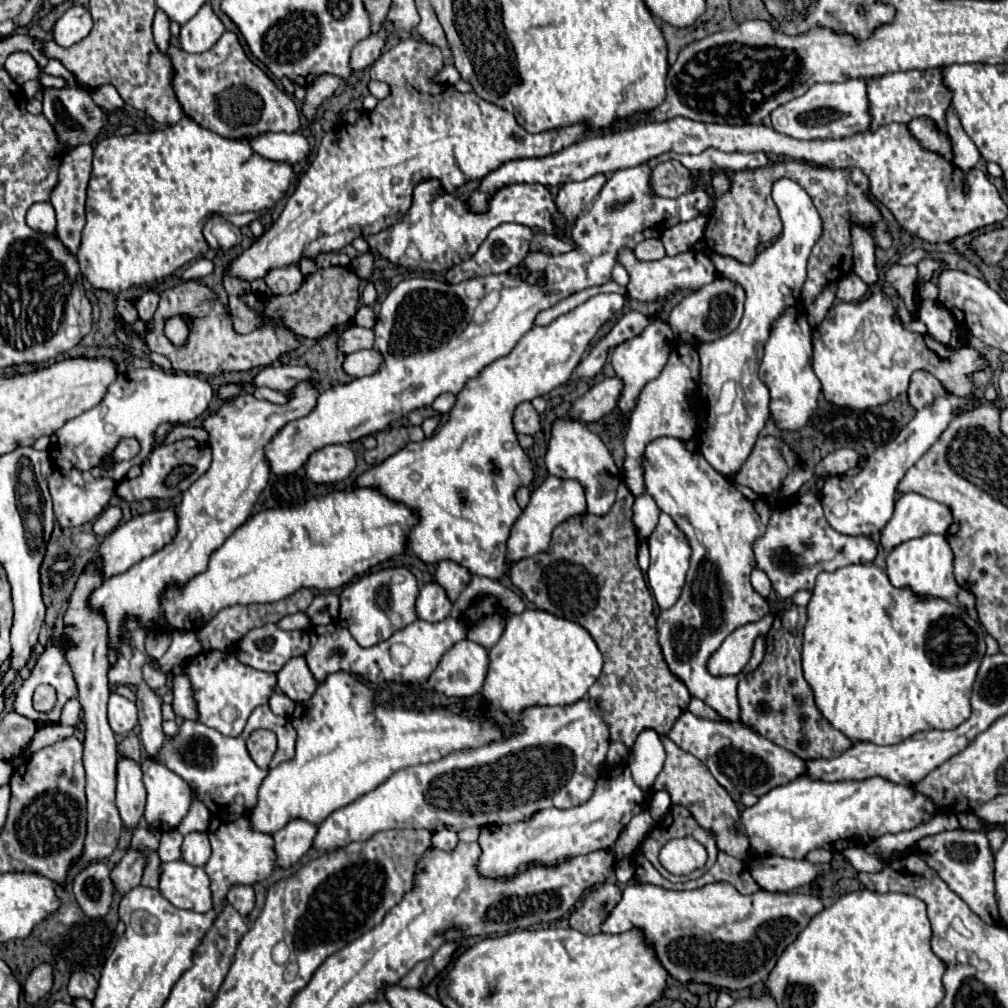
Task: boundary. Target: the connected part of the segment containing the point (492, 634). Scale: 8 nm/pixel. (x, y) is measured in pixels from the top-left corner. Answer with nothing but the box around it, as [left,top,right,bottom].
[467,616,505,650]

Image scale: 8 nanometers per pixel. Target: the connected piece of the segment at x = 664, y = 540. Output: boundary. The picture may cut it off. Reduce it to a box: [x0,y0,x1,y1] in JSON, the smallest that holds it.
[647,514,691,610]

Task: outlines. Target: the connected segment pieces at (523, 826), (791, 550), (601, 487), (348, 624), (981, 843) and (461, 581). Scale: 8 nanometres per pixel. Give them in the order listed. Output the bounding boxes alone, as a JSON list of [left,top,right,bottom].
[[477,766,651,878],[755,492,877,600],[545,416,621,516],[339,568,419,646],[913,830,1001,924],[435,560,471,602]]

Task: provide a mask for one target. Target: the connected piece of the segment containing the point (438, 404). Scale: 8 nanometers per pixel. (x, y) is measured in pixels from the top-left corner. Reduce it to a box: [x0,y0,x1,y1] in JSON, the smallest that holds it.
[431,394,455,414]

